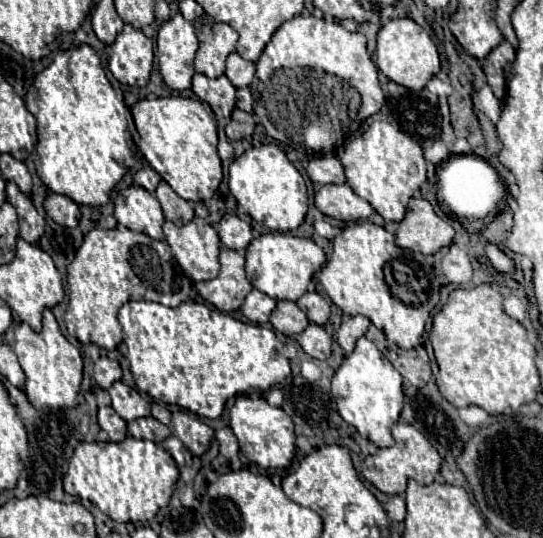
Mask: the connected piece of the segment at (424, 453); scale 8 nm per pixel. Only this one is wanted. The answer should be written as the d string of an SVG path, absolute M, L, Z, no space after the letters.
M397 423L393 427L395 431L395 445L389 449L379 449L375 455L367 457L363 461L361 475L379 491L387 495L405 495L407 479L415 479L417 483L431 485L435 481L435 475L439 473L441 467L441 457L433 449L433 445L411 425L407 423Z

